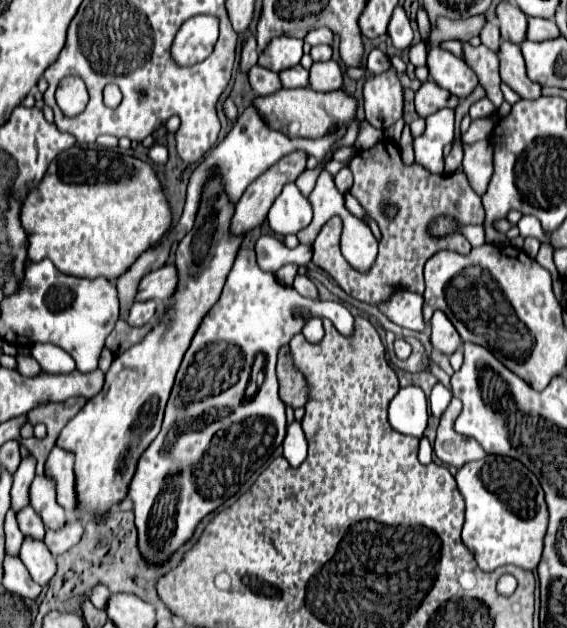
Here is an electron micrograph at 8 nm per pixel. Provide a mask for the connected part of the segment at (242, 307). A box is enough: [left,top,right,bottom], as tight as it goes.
[129,248,353,562]

